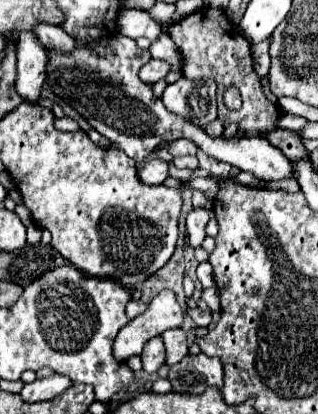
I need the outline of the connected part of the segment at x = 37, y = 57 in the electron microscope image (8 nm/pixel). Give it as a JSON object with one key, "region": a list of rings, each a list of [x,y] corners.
{"region":[[[20,33],[16,49],[16,93],[28,101],[36,103],[40,99],[40,89],[46,79],[46,63],[48,55],[44,45],[34,37],[34,33]]]}

